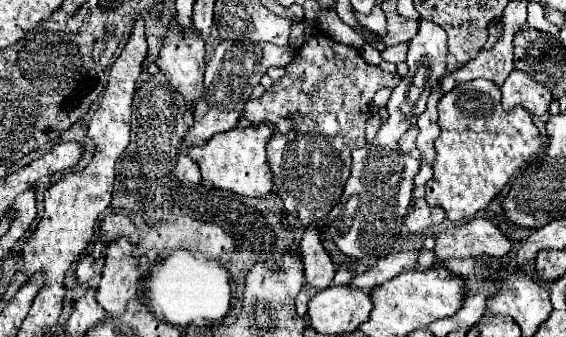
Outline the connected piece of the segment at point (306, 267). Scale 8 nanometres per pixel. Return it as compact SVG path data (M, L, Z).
M309 228L303 234L301 240L301 260L303 260L303 274L305 274L305 284L315 286L317 290L323 290L331 286L331 280L335 276L335 264L329 258L327 250L321 244L321 234L317 228Z

